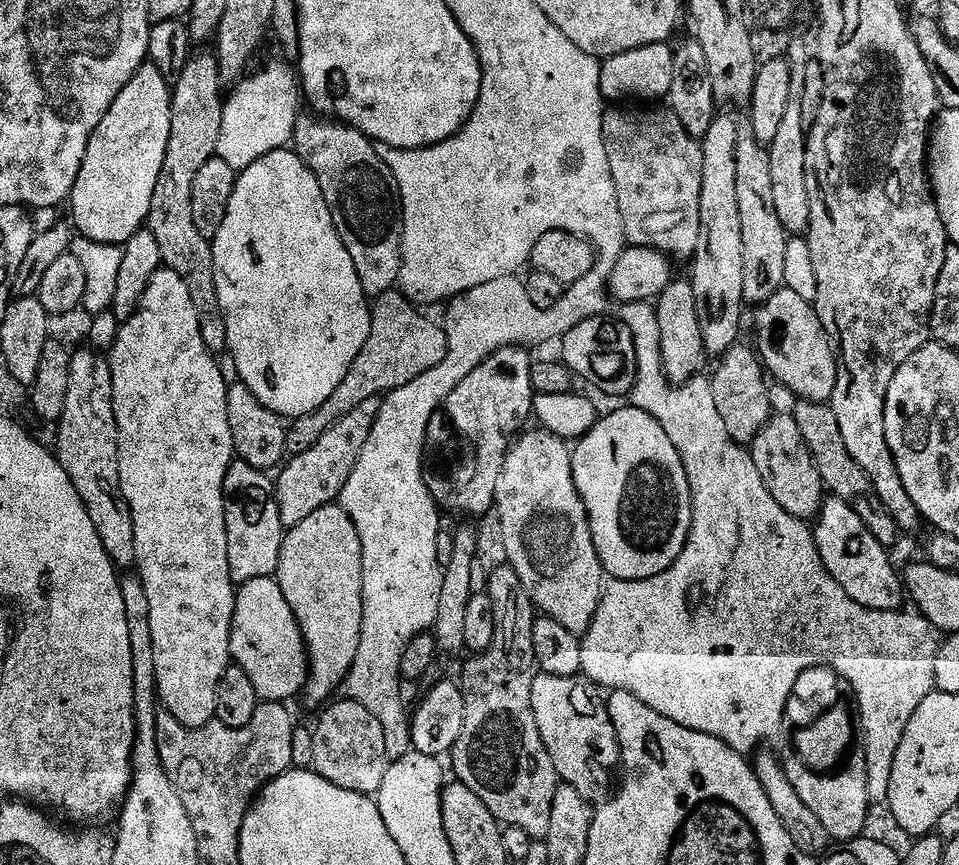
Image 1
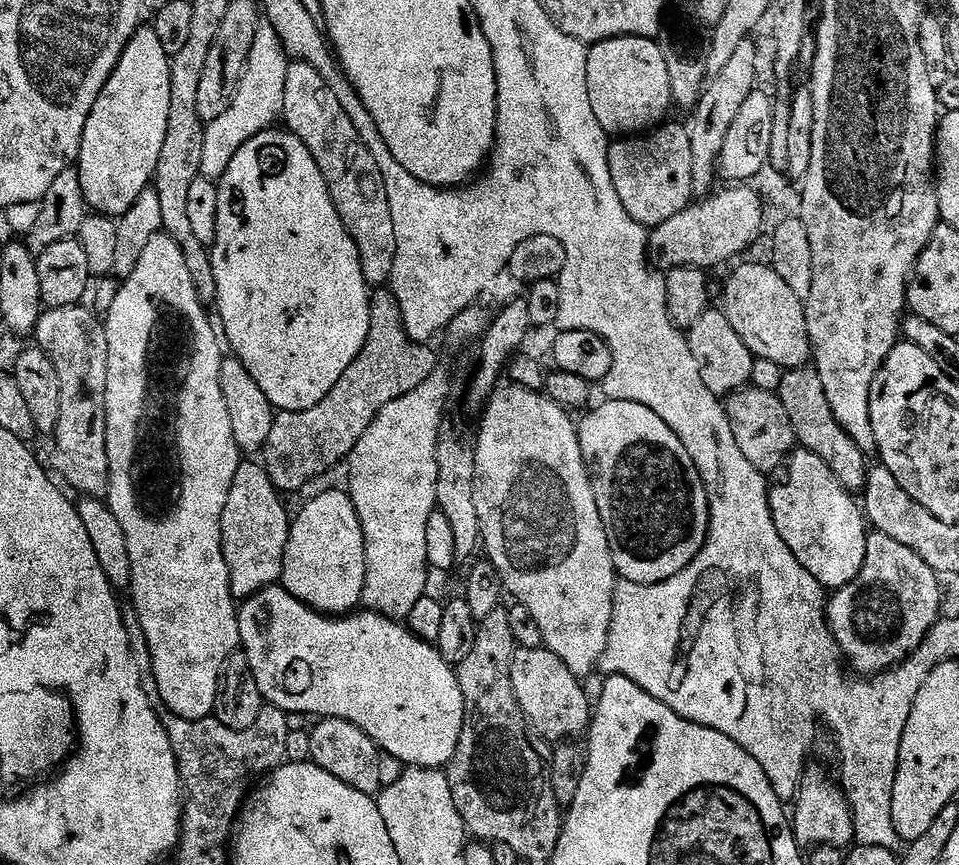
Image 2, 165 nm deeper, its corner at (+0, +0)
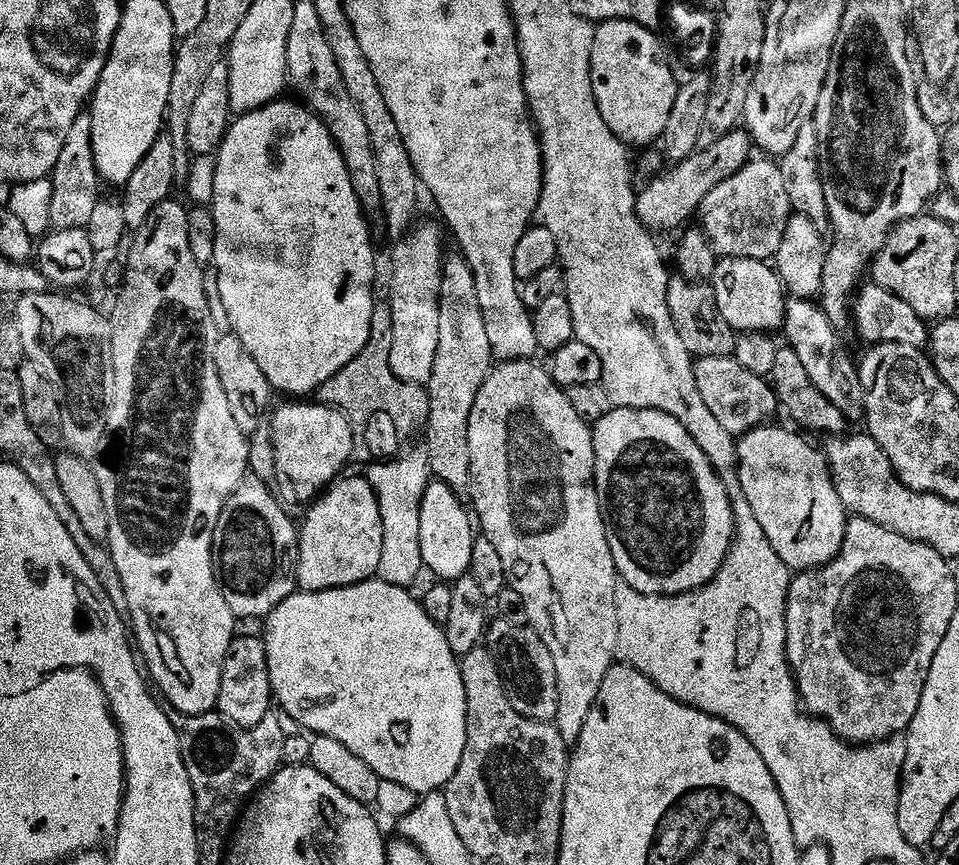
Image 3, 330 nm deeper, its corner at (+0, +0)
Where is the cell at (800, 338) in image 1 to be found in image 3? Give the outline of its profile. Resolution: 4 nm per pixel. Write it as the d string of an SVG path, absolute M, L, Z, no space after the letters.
M724 258L716 265L710 281L720 316L730 322L738 334L742 332L767 332L783 329L786 293L780 276L771 263L750 258Z

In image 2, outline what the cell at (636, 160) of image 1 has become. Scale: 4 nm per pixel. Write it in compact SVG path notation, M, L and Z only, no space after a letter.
M665 122L643 134L613 139L608 146L608 161L614 188L622 198L622 206L626 206L626 214L630 214L634 222L643 224L649 230L657 228L662 222L670 222L674 214L686 210L689 204L693 203L694 174L690 154L690 134L683 123Z

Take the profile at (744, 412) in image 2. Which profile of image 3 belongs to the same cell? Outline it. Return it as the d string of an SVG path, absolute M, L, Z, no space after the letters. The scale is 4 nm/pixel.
M702 356L695 361L698 394L702 394L702 402L710 409L710 414L718 418L722 430L731 436L741 437L745 432L752 432L758 427L767 425L768 420L778 412L776 391L765 377L746 370L732 356Z

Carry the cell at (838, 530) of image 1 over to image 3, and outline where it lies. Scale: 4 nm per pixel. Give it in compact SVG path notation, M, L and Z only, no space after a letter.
M761 426L739 437L736 475L754 510L754 518L766 530L770 546L796 574L829 564L840 553L850 516L828 471L827 459L799 431Z

